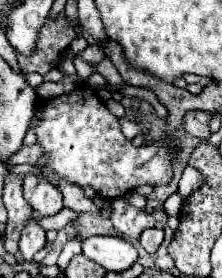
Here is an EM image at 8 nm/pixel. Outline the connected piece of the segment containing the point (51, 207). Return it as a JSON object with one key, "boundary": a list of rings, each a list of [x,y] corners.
{"boundary":[[[31,174],[25,176],[25,184],[23,184],[23,192],[25,192],[25,200],[31,204],[31,208],[41,216],[53,216],[63,208],[63,196],[61,192],[51,186],[45,180],[39,180]]]}

